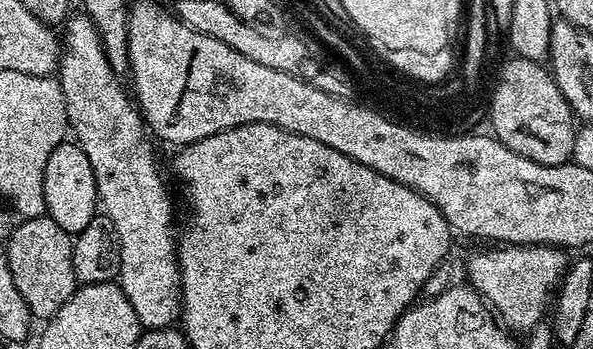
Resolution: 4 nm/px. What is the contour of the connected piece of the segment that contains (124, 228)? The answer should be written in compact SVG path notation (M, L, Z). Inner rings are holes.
M67 17L65 28L64 49L56 77L64 92L69 129L75 134L73 137L82 147L84 155L88 156L92 172L95 173L98 202L112 224L116 224L116 236L120 240L120 272L116 281L124 296L128 296L128 304L132 304L136 312L139 327L155 330L174 326L182 312L182 277L178 271L176 234L170 231L170 198L166 195L166 186L158 171L158 158L154 155L153 146L155 143L148 133L146 123L142 121L135 99L128 93L127 87L126 90L122 87L123 79L108 62L100 32L96 32L90 17Z

